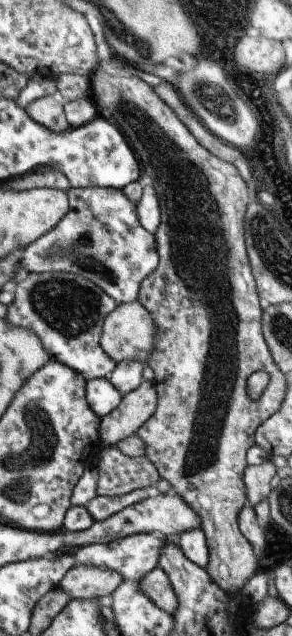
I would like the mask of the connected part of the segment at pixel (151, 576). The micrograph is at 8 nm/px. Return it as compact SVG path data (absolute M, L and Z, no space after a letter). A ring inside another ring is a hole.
M160 566L153 567L137 583L139 590L156 606L171 614L177 606L177 599L171 591L171 585Z

